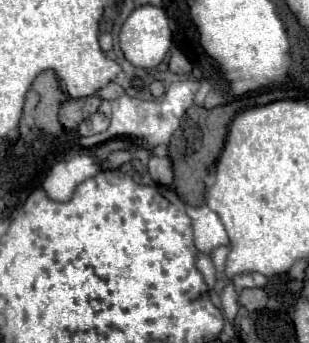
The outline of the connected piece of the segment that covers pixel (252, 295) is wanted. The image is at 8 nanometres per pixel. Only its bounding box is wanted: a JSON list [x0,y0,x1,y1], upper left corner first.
[239,288,267,312]

